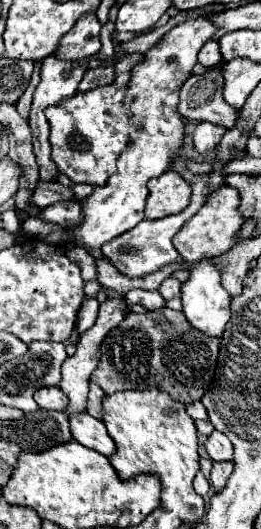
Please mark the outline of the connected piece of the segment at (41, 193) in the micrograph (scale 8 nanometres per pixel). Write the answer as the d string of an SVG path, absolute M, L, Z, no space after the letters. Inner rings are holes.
M39 181L37 183L37 189L33 191L33 203L37 207L49 207L51 203L57 203L59 199L71 199L71 201L77 201L81 203L81 199L77 199L73 195L73 191L69 187L63 187L61 183L45 183L45 181Z

